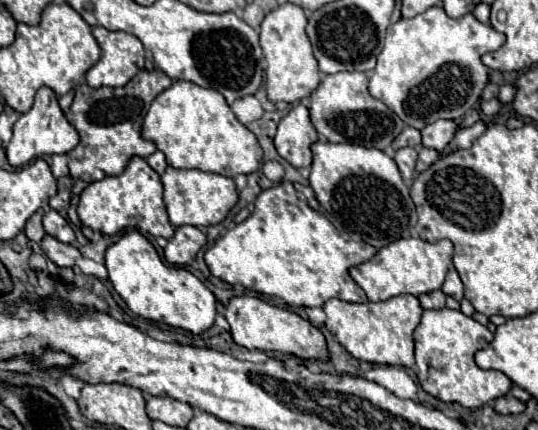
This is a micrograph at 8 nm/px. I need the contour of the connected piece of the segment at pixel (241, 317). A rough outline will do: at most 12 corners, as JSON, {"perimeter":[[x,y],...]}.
{"perimeter":[[254,295],[224,317],[246,349],[328,359],[320,329]]}

